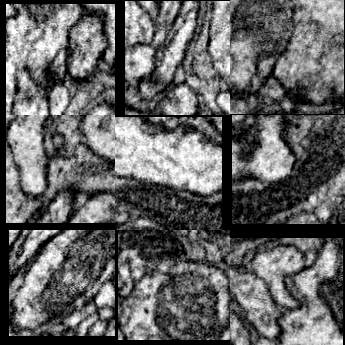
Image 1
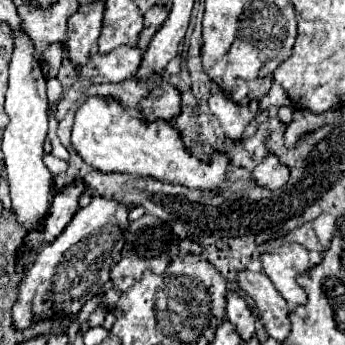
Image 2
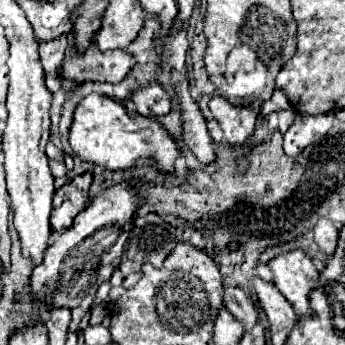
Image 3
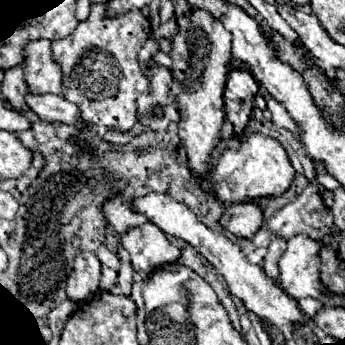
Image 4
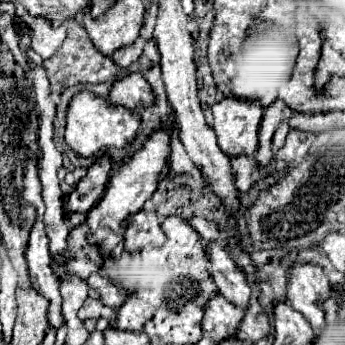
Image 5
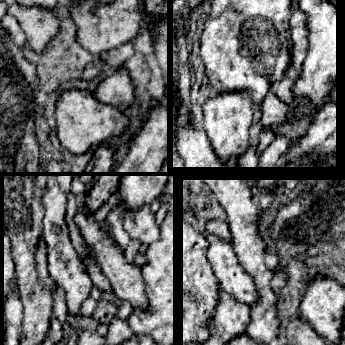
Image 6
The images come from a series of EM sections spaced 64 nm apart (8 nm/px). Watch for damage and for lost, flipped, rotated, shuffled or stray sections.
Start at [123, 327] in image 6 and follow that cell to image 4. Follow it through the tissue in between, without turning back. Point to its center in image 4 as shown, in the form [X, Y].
[166, 6]

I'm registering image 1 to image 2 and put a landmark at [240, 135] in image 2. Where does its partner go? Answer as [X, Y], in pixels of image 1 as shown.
[242, 128]

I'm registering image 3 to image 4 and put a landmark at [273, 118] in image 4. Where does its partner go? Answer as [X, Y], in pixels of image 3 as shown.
[59, 161]

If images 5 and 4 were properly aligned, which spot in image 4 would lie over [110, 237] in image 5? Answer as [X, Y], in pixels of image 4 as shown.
[188, 84]

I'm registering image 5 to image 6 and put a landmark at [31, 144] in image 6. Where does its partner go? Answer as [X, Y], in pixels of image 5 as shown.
[37, 145]

